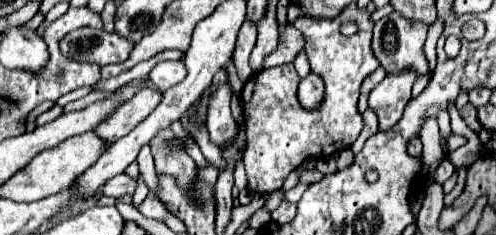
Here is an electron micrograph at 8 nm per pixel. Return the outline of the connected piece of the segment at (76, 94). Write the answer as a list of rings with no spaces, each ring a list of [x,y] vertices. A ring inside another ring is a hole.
[[[80,87],[80,89],[76,89],[76,91],[72,91],[72,93],[66,93],[66,95],[62,95],[58,101],[56,101],[56,105],[60,105],[60,107],[64,107],[66,103],[70,103],[70,101],[76,101],[76,99],[80,99],[80,97],[84,97],[84,95],[88,95],[92,89],[90,87]]]

